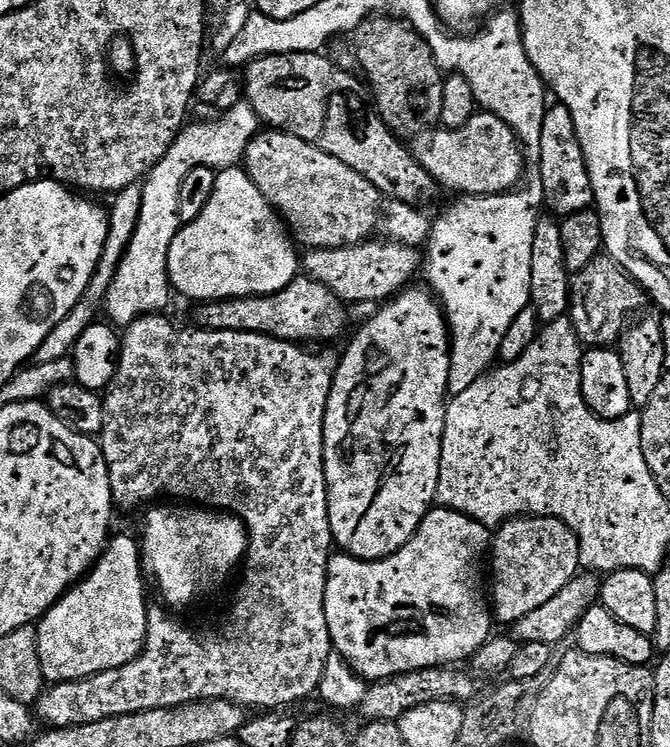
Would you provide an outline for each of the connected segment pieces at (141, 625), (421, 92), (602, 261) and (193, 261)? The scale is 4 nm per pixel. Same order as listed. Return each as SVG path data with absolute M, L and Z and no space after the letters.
M113 535L92 571L72 588L38 624L38 650L45 681L66 684L69 680L87 680L100 672L126 666L144 651L148 633L150 601L144 597L146 572L142 567L142 548L132 536Z
M373 14L364 20L354 39L356 39L356 60L364 71L363 79L366 84L368 79L368 84L372 87L377 102L380 103L378 111L381 120L401 138L420 135L423 137L433 127L431 124L435 125L439 121L445 78L445 73L441 72L434 62L434 54L430 54L430 46L426 46L426 42L409 24L405 24L403 20L393 20L392 17L383 14Z
M600 254L585 269L575 273L571 281L570 319L584 346L603 348L615 345L633 317L640 314L635 312L643 310L644 300L646 304L644 289L607 254Z
M243 167L221 169L216 176L214 193L202 213L192 223L183 225L174 236L167 255L168 281L171 287L197 303L231 300L250 296L271 296L285 289L300 272L300 254L287 225Z

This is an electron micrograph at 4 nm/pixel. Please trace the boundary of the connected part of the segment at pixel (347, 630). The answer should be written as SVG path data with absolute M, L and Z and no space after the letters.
M433 507L424 515L424 520L418 526L418 530L392 556L384 560L359 560L347 554L336 554L328 561L328 581L326 582L326 594L324 605L326 606L326 626L330 626L330 638L335 651L339 652L341 658L353 668L363 680L375 682L385 680L398 674L407 672L421 672L423 668L430 666L456 666L467 661L490 639L494 629L494 613L490 607L490 596L486 591L486 572L480 569L480 563L485 563L490 552L490 529L486 524L480 524L474 518L470 518L461 512L455 512L449 508Z

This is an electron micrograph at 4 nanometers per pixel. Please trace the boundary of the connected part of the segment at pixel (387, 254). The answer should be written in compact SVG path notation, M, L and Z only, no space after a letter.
M376 238L369 239L363 244L351 244L345 248L314 248L305 251L302 256L303 275L309 276L314 282L329 288L339 300L353 304L375 304L387 302L393 296L404 291L413 283L412 280L422 268L422 252L419 247L410 244L397 244L395 242L383 242L379 244Z

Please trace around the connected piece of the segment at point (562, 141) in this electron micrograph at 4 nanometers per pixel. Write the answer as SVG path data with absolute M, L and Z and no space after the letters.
M553 103L544 113L538 163L538 178L544 187L544 202L549 213L565 218L593 207L596 195L590 182L584 151L578 142L578 130L570 110L566 110L562 103Z

